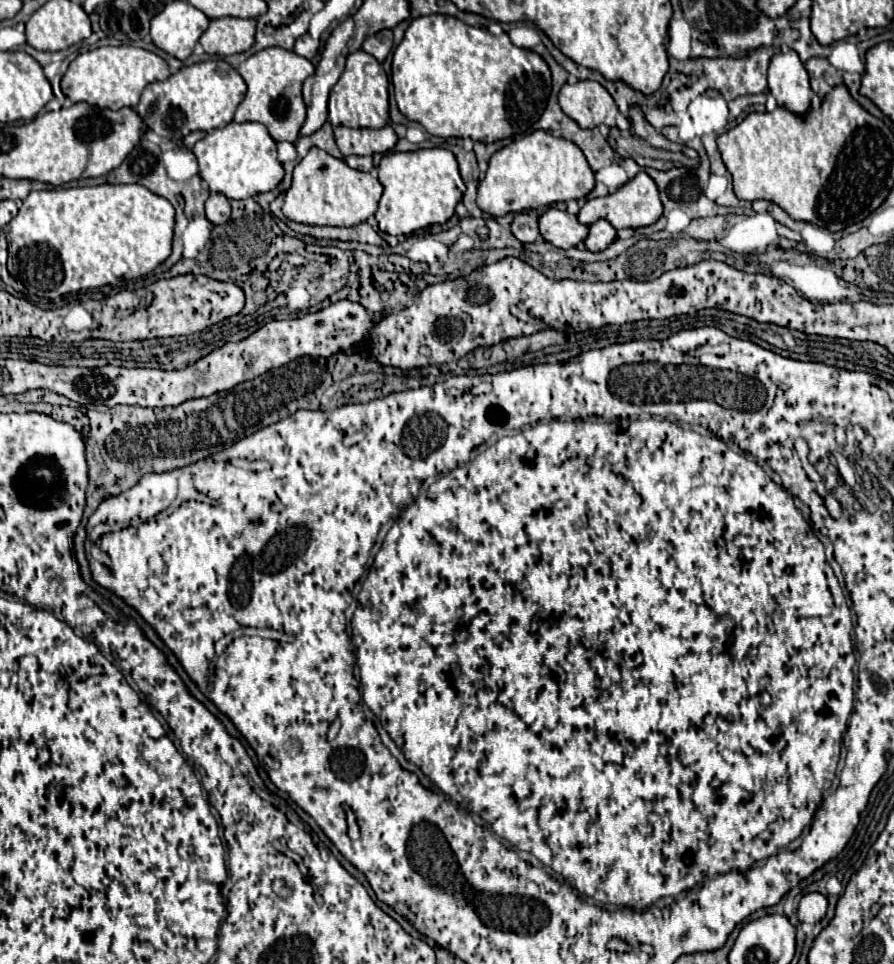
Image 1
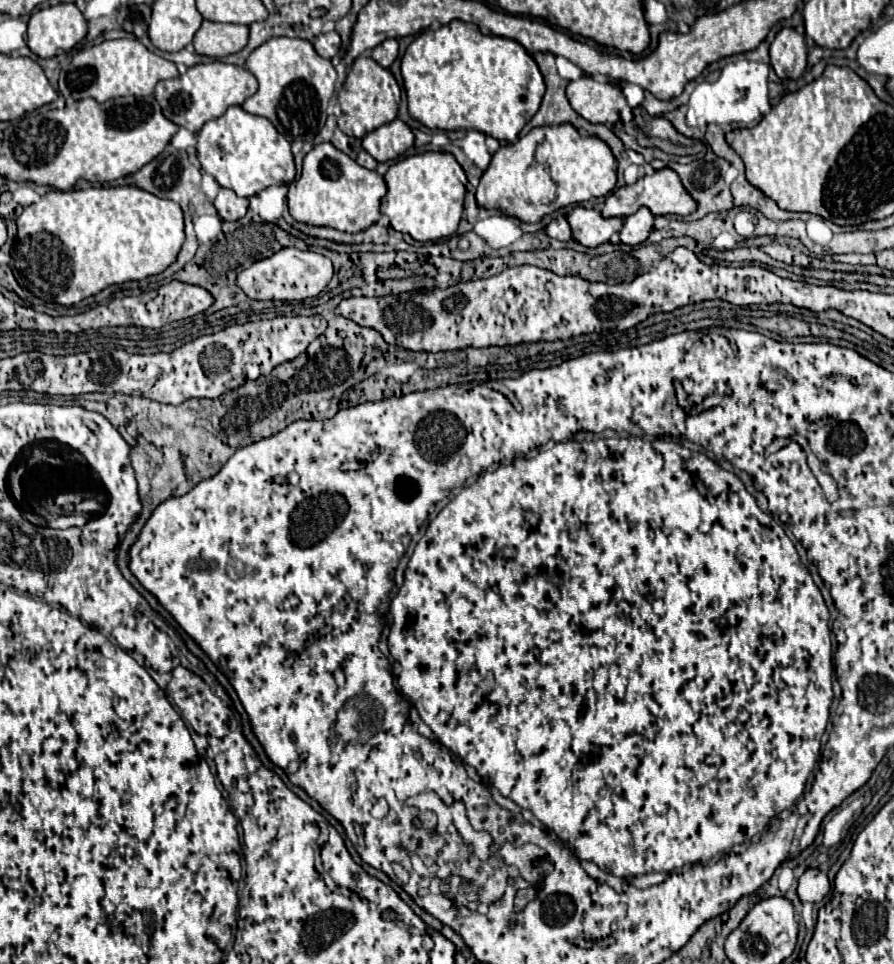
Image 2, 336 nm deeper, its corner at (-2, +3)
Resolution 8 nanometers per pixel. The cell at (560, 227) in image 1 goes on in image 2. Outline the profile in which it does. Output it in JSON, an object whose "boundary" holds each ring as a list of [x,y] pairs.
{"boundary":[[[576,206],[566,220],[572,228],[572,238],[588,248],[608,242],[622,228],[622,218],[602,218],[600,212],[584,206]]]}

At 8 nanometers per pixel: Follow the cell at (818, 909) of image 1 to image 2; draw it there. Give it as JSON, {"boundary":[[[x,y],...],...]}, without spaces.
{"boundary":[[[808,868],[798,880],[800,902],[820,902],[830,892],[828,876],[818,868]]]}

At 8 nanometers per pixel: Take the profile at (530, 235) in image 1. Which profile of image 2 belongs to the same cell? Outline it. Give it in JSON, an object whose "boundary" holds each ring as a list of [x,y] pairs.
{"boundary":[[[558,214],[556,218],[552,218],[552,222],[544,228],[544,232],[550,236],[550,238],[556,238],[556,240],[564,240],[568,242],[572,238],[570,234],[570,226],[566,222],[566,218],[562,214]]]}

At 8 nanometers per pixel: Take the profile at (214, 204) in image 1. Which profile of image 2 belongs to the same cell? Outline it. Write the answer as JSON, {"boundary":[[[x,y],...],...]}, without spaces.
{"boundary":[[[220,188],[218,196],[214,200],[214,206],[216,206],[218,216],[222,220],[232,222],[232,220],[240,220],[246,214],[246,210],[248,210],[248,198],[240,198],[232,190]]]}

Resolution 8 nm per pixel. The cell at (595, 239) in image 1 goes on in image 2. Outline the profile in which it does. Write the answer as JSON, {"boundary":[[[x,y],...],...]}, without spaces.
{"boundary":[[[640,208],[636,214],[624,218],[624,226],[620,230],[620,242],[628,246],[638,246],[642,244],[654,224],[654,216],[650,214],[648,208]]]}

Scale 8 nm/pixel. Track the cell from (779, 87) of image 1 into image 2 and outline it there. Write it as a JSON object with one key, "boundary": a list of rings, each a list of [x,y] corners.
{"boundary":[[[782,28],[770,44],[770,64],[778,78],[800,78],[806,68],[806,42],[794,28]]]}

